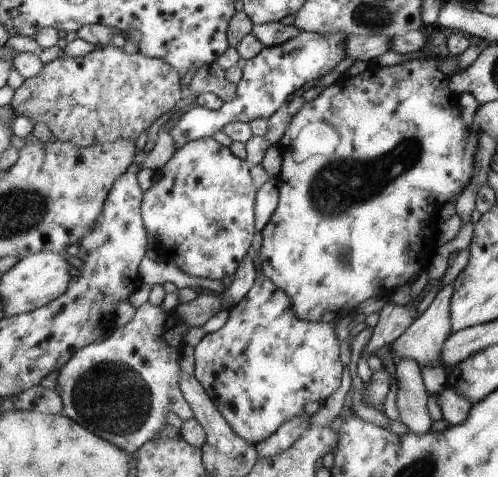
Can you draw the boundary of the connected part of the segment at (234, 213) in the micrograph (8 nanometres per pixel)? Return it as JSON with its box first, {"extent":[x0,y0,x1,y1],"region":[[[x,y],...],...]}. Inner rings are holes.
{"extent":[143,137,257,280],"region":[[[200,137],[177,148],[161,168],[159,179],[143,192],[143,223],[151,243],[187,275],[214,280],[233,276],[244,260],[255,236],[254,196],[257,194],[250,167],[246,159],[232,154],[230,147],[218,143],[214,137]]]}

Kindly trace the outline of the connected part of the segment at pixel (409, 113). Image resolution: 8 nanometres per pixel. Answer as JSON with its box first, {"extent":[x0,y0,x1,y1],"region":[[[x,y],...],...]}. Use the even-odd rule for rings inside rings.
{"extent":[259,28,478,323],"region":[[[435,28],[430,29],[428,34],[427,40],[432,46],[424,50],[425,57],[412,58],[392,66],[381,66],[375,61],[370,62],[364,72],[353,77],[340,78],[326,87],[316,99],[306,101],[292,117],[278,144],[282,154],[288,152],[292,162],[286,162],[284,170],[280,171],[276,178],[279,182],[279,203],[261,232],[263,241],[259,252],[261,265],[259,270],[279,289],[288,293],[292,310],[303,321],[330,323],[339,320],[356,312],[358,304],[362,304],[367,298],[376,296],[388,300],[397,289],[405,284],[411,284],[412,278],[418,272],[422,272],[422,268],[426,268],[430,256],[436,250],[438,212],[442,204],[454,200],[474,174],[474,154],[478,150],[478,134],[470,132],[464,118],[460,118],[458,95],[449,87],[450,76],[439,68],[442,64],[439,59],[446,59],[451,53],[446,48],[447,36]]]}

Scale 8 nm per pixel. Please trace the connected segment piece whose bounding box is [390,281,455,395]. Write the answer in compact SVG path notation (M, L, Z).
M454 281L443 282L443 286L428 306L426 311L412 321L412 324L398 337L391 342L391 353L395 365L403 359L416 359L421 366L423 384L430 394L440 394L447 387L446 367L441 362L441 350L444 341L451 332L450 303L455 287Z

